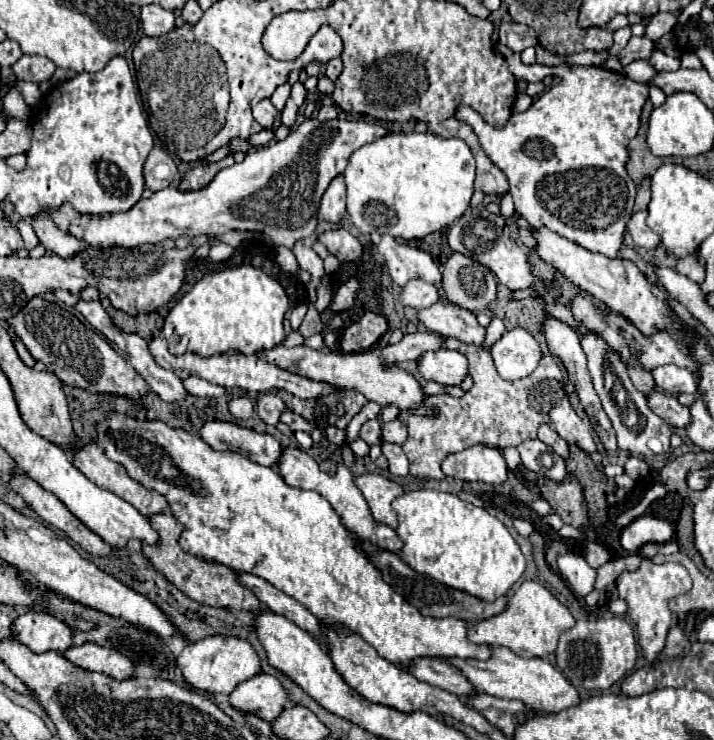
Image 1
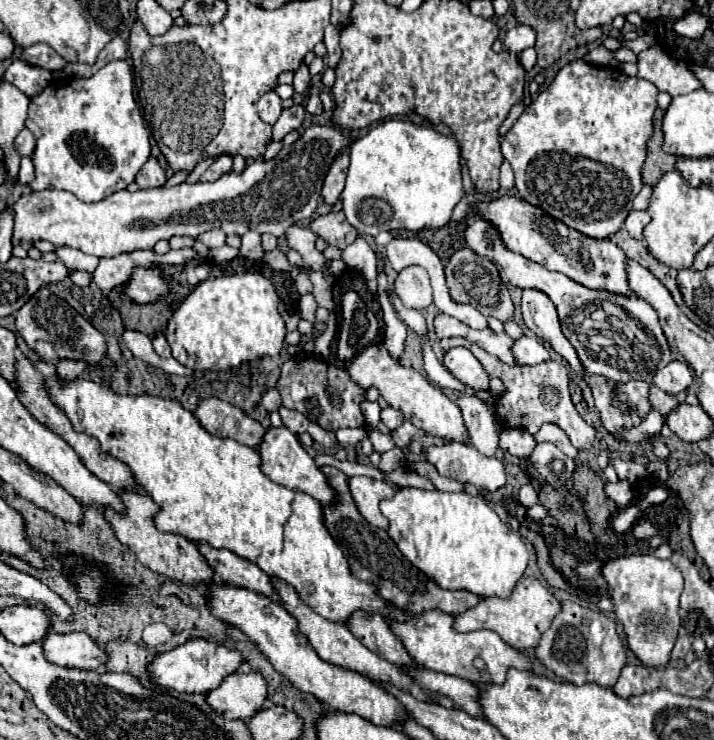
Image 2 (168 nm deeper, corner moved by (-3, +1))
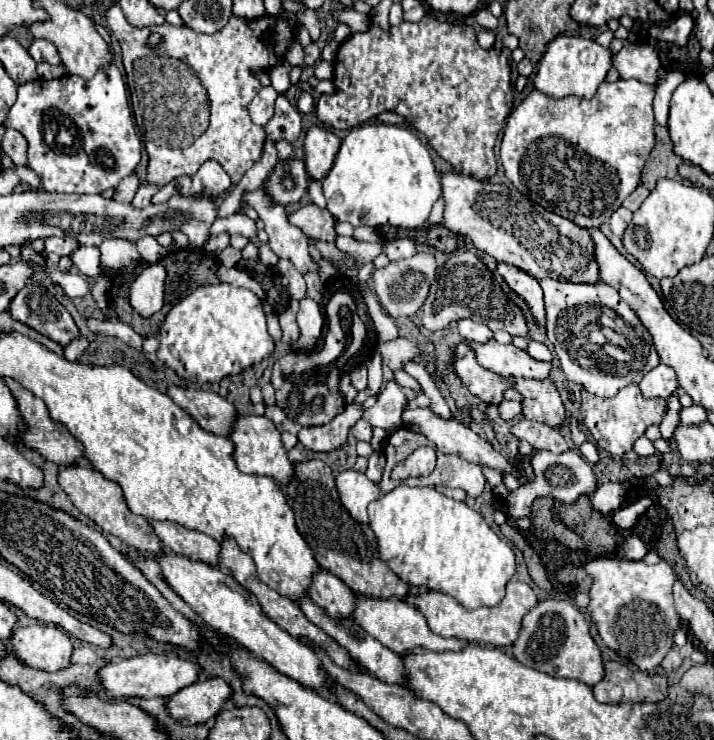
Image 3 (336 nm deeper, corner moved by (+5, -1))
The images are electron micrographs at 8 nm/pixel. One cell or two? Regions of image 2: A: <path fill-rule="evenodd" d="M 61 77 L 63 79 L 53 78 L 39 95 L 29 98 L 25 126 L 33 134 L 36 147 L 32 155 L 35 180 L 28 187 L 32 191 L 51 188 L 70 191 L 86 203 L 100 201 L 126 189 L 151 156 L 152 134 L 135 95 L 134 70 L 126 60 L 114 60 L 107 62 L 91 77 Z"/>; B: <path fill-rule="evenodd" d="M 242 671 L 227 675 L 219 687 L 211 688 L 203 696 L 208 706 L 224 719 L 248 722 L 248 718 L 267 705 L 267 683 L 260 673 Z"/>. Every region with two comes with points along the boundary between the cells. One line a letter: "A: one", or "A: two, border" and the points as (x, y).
A: one
B: one

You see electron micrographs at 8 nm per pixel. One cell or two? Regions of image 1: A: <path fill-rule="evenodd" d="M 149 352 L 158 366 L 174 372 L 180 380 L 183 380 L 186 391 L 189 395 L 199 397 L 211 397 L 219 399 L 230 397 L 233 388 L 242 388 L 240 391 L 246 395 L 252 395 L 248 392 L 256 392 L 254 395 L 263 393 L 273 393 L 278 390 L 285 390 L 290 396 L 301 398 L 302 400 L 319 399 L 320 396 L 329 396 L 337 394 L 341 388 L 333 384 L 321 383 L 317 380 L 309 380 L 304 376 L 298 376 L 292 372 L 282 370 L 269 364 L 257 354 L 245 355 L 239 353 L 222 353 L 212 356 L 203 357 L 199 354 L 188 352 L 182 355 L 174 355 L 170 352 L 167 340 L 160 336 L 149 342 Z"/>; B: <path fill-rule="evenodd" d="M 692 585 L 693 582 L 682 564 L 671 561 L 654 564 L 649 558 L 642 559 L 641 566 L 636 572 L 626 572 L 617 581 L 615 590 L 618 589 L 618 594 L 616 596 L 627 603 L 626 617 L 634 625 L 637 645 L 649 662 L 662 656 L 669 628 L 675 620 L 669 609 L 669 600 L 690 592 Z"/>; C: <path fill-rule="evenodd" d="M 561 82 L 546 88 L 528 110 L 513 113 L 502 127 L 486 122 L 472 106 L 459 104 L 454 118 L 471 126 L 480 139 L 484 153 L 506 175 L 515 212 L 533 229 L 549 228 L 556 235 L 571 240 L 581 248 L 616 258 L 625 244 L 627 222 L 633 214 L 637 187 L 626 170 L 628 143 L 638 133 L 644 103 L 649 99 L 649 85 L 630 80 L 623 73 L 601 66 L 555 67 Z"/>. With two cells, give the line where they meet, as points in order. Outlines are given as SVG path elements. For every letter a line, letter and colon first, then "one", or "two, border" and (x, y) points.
A: two, border (183, 380), (189, 375), (196, 375), (231, 390)
B: one
C: one

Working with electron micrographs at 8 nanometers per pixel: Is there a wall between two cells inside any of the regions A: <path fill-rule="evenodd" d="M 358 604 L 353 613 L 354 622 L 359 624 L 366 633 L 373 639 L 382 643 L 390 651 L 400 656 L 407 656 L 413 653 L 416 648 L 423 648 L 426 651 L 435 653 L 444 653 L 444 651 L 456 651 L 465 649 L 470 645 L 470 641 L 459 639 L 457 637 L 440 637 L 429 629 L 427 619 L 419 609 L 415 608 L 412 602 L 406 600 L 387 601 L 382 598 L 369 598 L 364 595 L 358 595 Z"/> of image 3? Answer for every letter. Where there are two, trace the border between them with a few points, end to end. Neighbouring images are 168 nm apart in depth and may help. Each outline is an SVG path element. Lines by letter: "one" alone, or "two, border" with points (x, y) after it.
A: one

